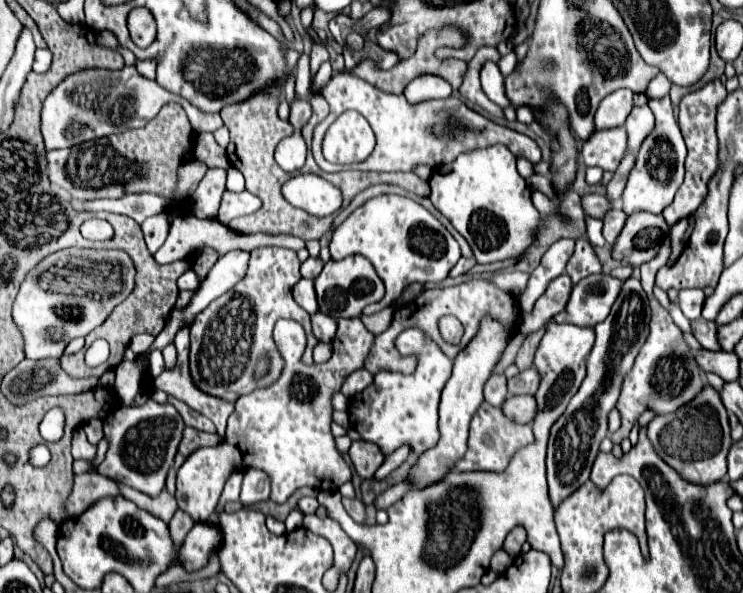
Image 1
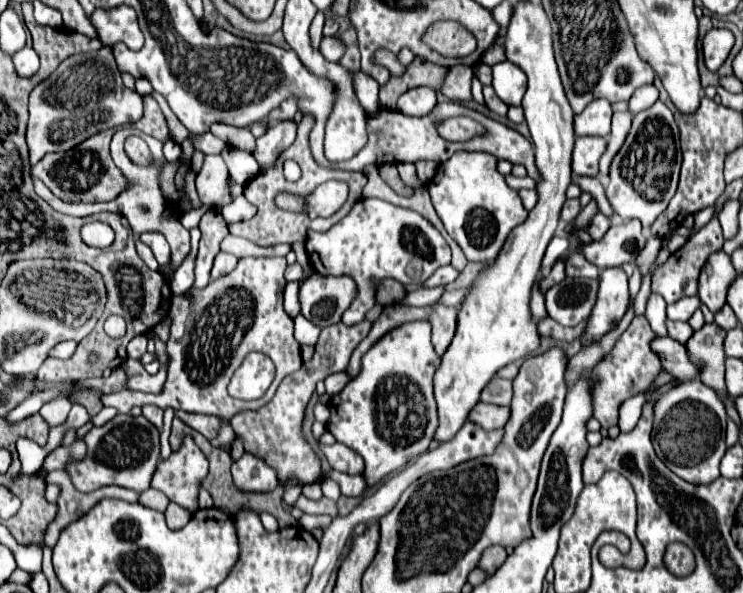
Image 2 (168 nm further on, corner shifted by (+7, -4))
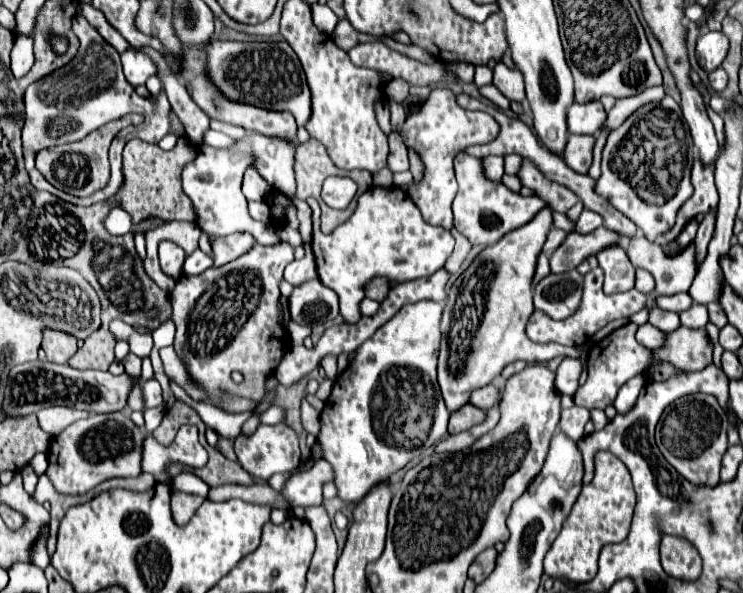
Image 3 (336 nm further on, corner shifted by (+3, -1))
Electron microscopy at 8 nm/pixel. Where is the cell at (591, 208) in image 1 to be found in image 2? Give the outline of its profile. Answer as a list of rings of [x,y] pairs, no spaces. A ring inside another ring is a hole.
[[[567,199],[561,209],[561,219],[569,223],[569,221],[573,221],[579,215],[579,211],[581,211],[579,199]]]

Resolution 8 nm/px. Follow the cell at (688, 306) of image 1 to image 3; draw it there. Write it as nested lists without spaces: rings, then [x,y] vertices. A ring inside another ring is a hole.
[[[675,294],[675,296],[659,296],[655,302],[661,310],[671,312],[683,312],[693,304],[693,298],[689,294]]]

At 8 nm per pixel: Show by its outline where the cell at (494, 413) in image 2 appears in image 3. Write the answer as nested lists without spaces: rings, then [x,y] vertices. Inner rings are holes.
[[[465,404],[463,408],[459,408],[457,412],[451,414],[451,418],[449,418],[449,434],[469,430],[469,428],[481,424],[481,420],[485,420],[485,410],[473,408],[473,404]]]

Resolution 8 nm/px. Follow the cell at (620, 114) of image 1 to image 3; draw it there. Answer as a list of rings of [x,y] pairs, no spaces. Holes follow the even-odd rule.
[[[599,100],[585,104],[571,104],[567,110],[569,134],[597,134],[605,124],[607,112]]]

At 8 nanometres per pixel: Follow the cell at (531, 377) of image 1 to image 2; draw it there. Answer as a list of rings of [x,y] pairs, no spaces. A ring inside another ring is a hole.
[[[493,377],[481,391],[481,401],[491,405],[509,405],[511,397],[513,397],[511,381],[499,379],[499,377]]]

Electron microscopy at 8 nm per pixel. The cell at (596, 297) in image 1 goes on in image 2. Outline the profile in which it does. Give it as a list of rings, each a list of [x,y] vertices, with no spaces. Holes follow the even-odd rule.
[[[565,277],[545,293],[549,317],[565,327],[575,327],[591,315],[597,299],[597,281]]]

